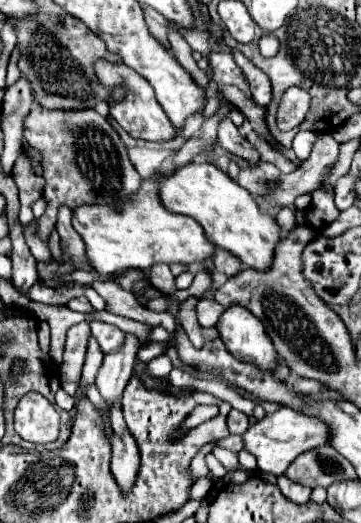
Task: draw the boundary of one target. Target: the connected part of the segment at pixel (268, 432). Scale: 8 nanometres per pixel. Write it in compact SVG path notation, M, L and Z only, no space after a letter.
M282 406L274 414L266 414L260 422L248 428L244 434L246 450L256 456L258 460L258 470L268 472L274 476L280 476L288 470L288 466L304 452L320 446L330 444L330 430L328 426L318 418L318 416L308 416L304 412L292 410L288 406Z

